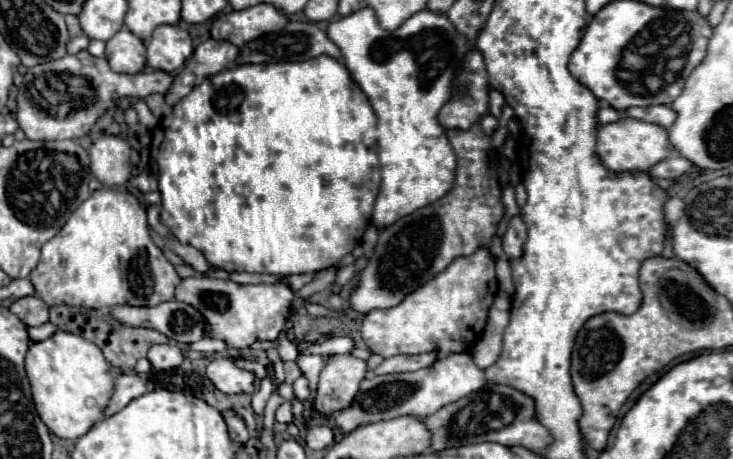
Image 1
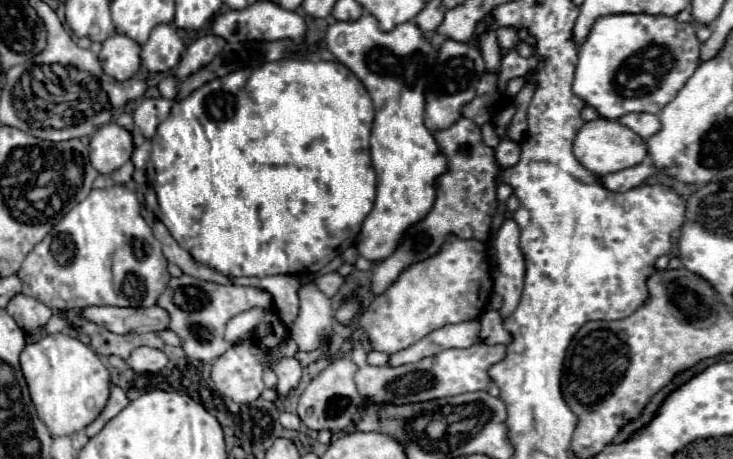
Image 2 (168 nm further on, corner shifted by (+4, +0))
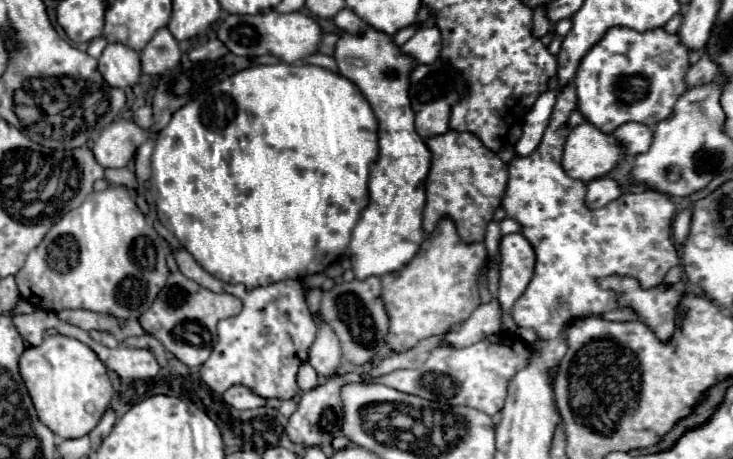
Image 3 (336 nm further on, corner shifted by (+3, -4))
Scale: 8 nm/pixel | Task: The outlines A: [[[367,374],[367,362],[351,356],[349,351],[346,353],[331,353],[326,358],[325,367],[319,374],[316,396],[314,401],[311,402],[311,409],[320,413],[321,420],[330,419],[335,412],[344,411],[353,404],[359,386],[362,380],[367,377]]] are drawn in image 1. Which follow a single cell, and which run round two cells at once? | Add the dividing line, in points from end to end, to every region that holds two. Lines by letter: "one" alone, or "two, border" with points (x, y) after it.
A: one

